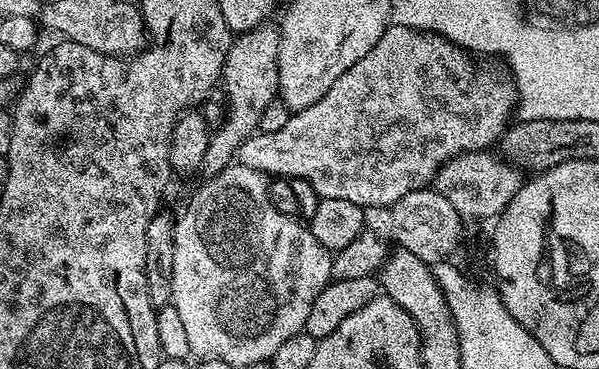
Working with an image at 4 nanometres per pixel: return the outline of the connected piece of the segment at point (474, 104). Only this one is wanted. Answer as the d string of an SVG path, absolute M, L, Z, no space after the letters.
M390 23L385 33L379 38L375 46L368 50L367 54L355 62L353 66L342 77L339 78L331 90L324 94L317 102L307 106L306 109L299 109L290 115L284 127L274 133L263 133L248 136L239 146L235 157L236 163L247 166L251 170L259 170L273 178L288 178L290 181L306 180L311 182L311 186L317 191L322 200L327 198L343 198L343 202L355 202L355 206L366 210L372 208L388 209L393 204L399 202L405 194L418 191L426 187L437 175L438 170L451 158L461 155L462 152L484 152L492 149L494 145L504 136L506 128L509 127L515 116L517 106L517 87L512 79L504 80L501 76L496 76L493 72L484 72L481 68L476 68L474 57L457 44L452 44L450 40L436 36L434 32L421 32L417 28L408 28L402 24Z

